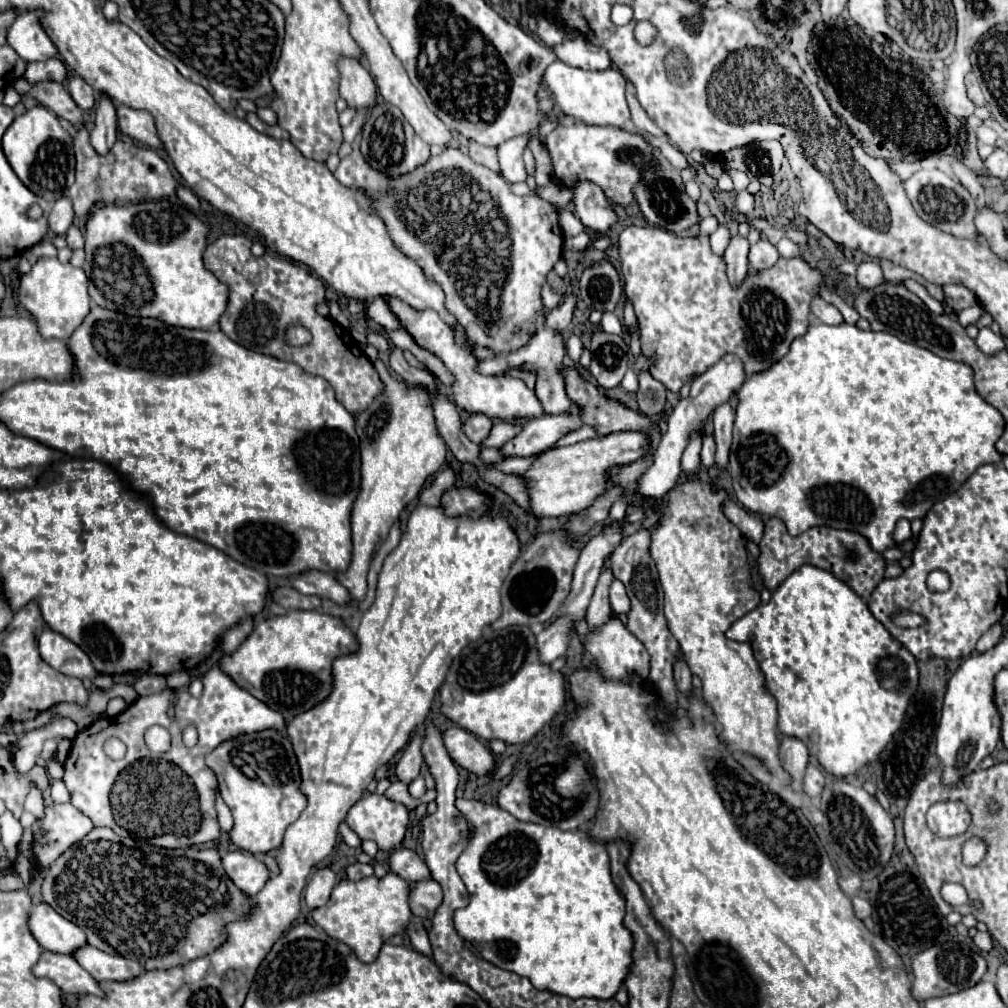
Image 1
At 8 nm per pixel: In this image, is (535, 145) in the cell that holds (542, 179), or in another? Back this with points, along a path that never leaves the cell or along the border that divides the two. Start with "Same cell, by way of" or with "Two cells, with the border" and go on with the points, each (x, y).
Same cell, by way of (539, 165)

